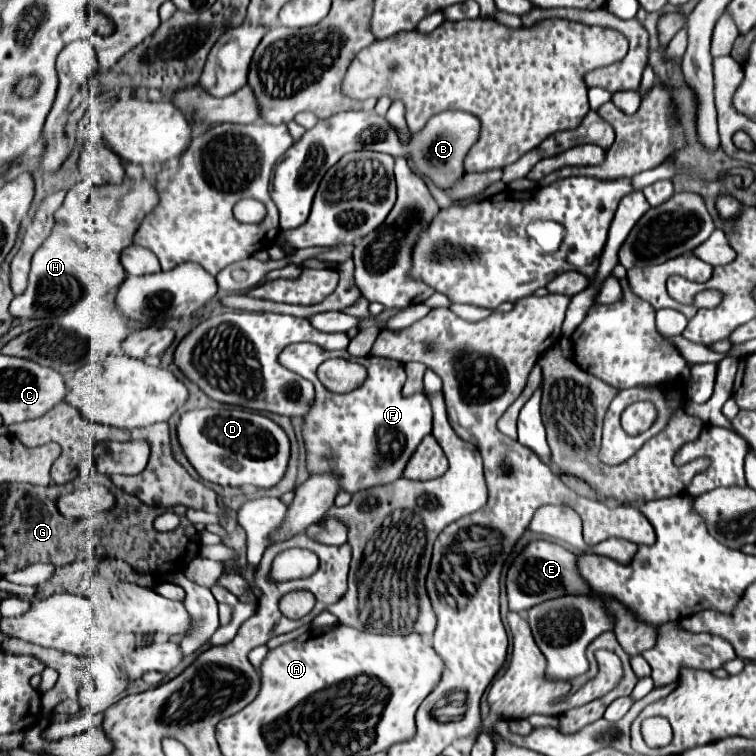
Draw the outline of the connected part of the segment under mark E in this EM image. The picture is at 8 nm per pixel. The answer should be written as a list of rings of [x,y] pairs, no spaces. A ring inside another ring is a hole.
[[[536,539],[530,541],[510,563],[508,571],[506,571],[506,595],[508,595],[508,605],[510,611],[524,611],[524,609],[532,609],[534,605],[540,605],[548,599],[556,599],[562,597],[564,593],[586,593],[588,585],[586,581],[578,575],[576,565],[574,565],[574,553],[570,553],[568,549],[544,541],[544,539]]]

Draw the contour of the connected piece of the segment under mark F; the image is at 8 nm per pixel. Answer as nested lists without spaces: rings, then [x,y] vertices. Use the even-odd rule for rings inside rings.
[[[294,343],[280,353],[280,363],[290,371],[312,381],[316,387],[316,399],[302,423],[302,441],[306,449],[308,475],[320,475],[322,471],[332,471],[332,475],[340,475],[340,489],[350,495],[354,495],[356,491],[364,491],[368,487],[392,483],[402,477],[406,463],[416,451],[416,447],[420,445],[422,437],[432,431],[432,409],[430,409],[430,401],[422,393],[410,397],[402,395],[406,373],[400,361],[388,357],[352,357],[348,355],[348,351],[326,351],[314,343]],[[328,357],[342,357],[348,361],[356,361],[366,367],[368,377],[358,389],[350,393],[332,393],[316,377],[316,369]]]

